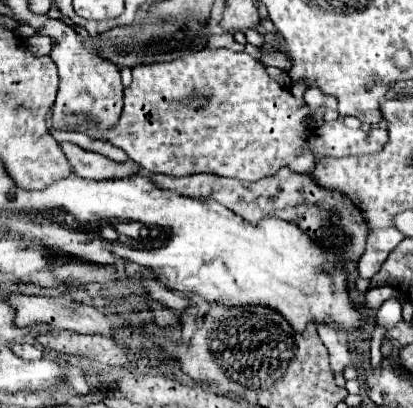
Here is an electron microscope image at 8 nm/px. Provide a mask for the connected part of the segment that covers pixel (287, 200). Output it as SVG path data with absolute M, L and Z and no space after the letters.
M281 167L275 175L263 177L259 181L237 181L227 179L219 175L207 175L207 173L195 173L187 177L169 177L163 173L149 173L145 175L155 183L159 189L167 189L185 197L193 199L215 199L217 203L231 209L235 215L243 217L249 223L261 223L263 217L279 217L289 223L295 223L301 227L305 235L315 239L321 249L333 253L339 257L339 263L349 265L361 259L365 253L367 237L369 237L369 223L365 213L353 205L351 199L347 199L345 193L337 189L325 189L313 181L309 173L295 173L289 167Z

